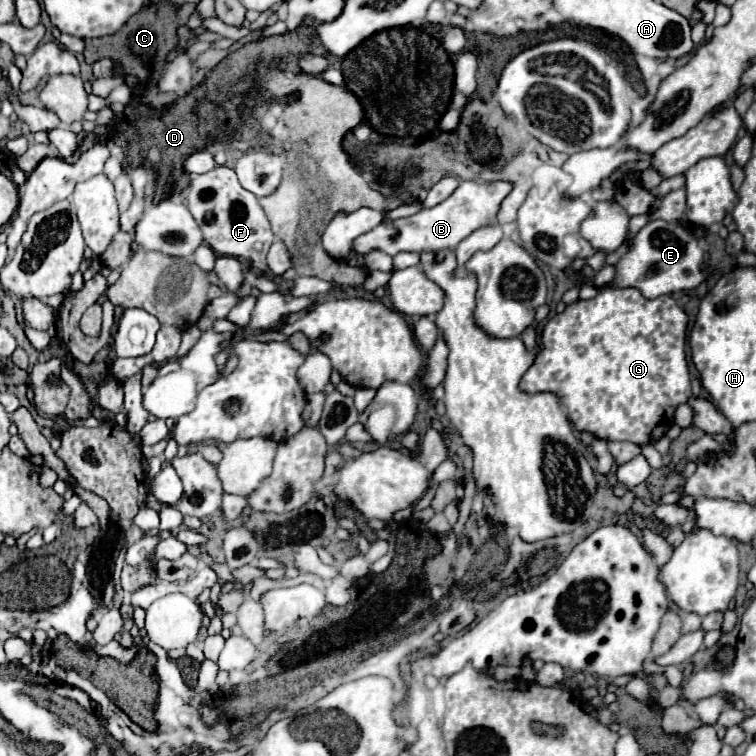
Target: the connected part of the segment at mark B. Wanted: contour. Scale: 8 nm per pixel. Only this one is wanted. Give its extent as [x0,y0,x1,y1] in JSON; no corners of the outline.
[353,180,513,256]

